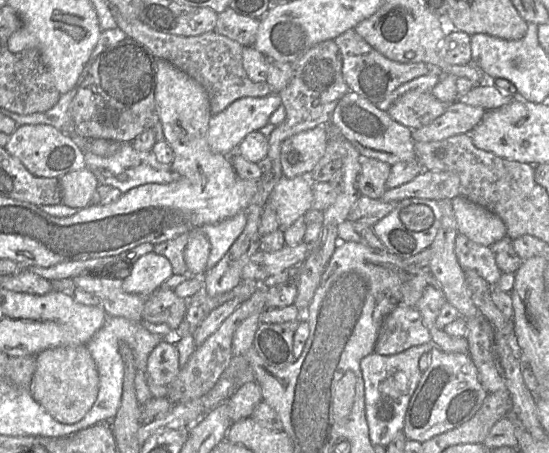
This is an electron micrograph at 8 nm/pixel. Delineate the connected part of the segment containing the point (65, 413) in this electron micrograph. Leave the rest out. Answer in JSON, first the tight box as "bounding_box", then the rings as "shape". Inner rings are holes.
{"bounding_box":[29,345,99,425],"shape":[[[87,345],[47,349],[37,355],[36,363],[36,371],[29,388],[33,399],[60,423],[71,425],[82,420],[95,403],[99,389],[98,371]]]}

